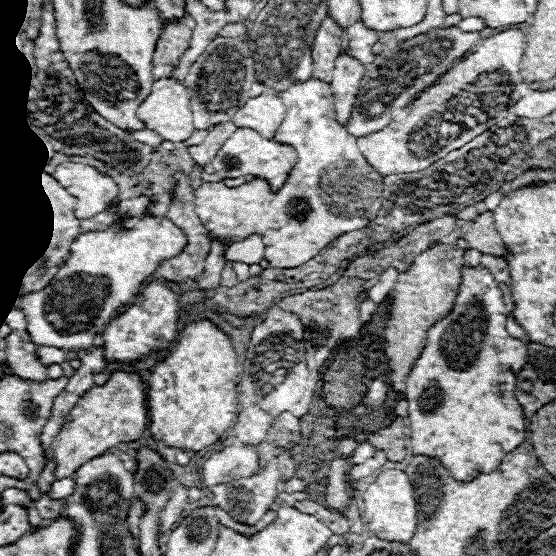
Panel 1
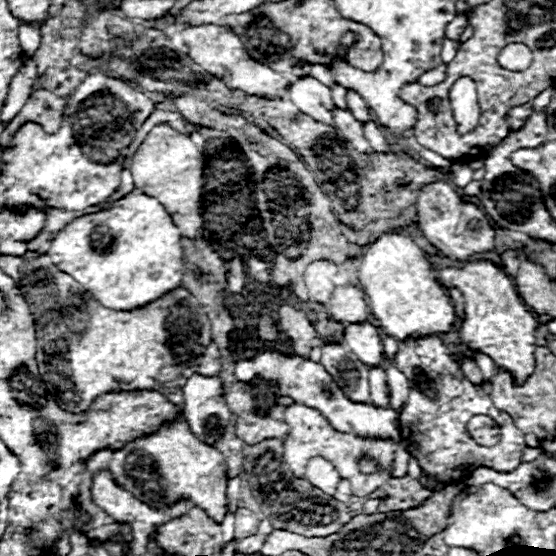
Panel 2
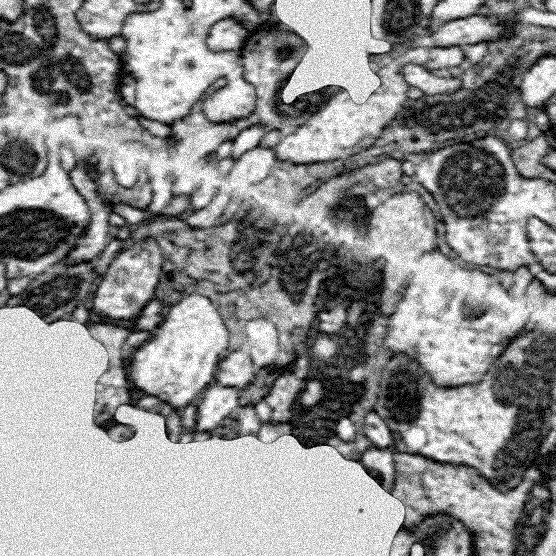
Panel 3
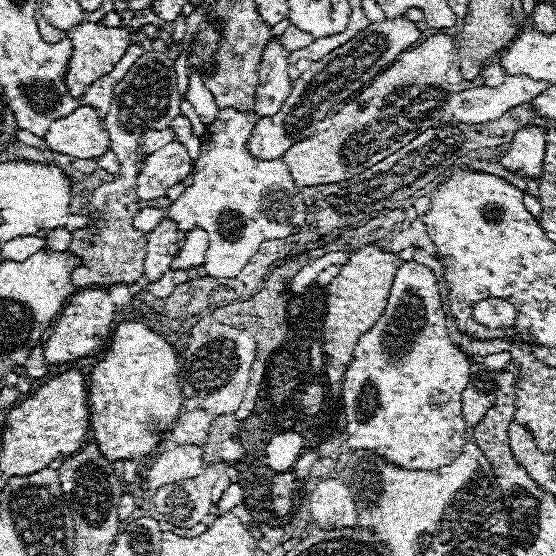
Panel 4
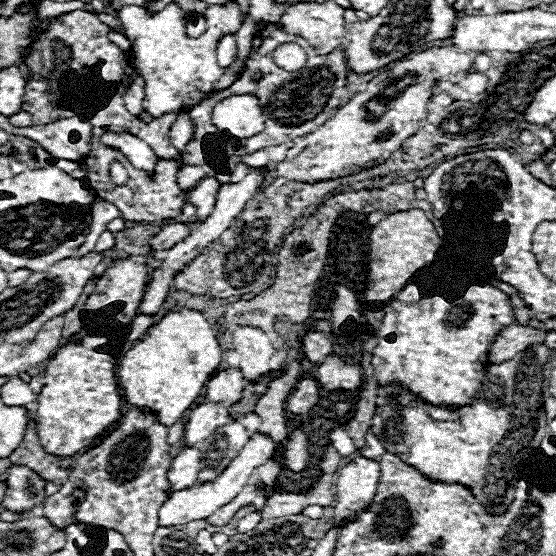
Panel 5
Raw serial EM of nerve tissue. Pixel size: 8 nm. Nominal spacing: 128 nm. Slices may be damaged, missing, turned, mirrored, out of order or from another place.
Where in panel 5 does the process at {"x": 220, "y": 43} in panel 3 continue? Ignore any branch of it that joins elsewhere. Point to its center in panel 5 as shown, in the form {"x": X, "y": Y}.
{"x": 227, "y": 50}

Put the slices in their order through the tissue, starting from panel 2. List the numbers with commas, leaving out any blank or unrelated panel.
2, 3, 5, 4, 1

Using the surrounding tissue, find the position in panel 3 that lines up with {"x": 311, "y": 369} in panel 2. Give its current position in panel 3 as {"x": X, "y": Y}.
{"x": 273, "y": 418}

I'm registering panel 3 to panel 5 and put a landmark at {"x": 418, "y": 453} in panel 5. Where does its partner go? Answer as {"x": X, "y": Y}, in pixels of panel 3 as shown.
{"x": 425, "y": 455}

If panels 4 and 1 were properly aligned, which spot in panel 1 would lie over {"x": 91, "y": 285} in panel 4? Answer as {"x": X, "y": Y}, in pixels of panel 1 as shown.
{"x": 158, "y": 265}

